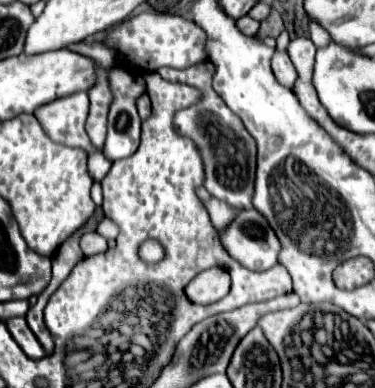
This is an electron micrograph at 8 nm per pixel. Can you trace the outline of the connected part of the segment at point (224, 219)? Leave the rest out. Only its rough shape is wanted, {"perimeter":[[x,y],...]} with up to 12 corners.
{"perimeter":[[210,198],[202,204],[216,230],[226,228],[236,214],[226,202]]}

